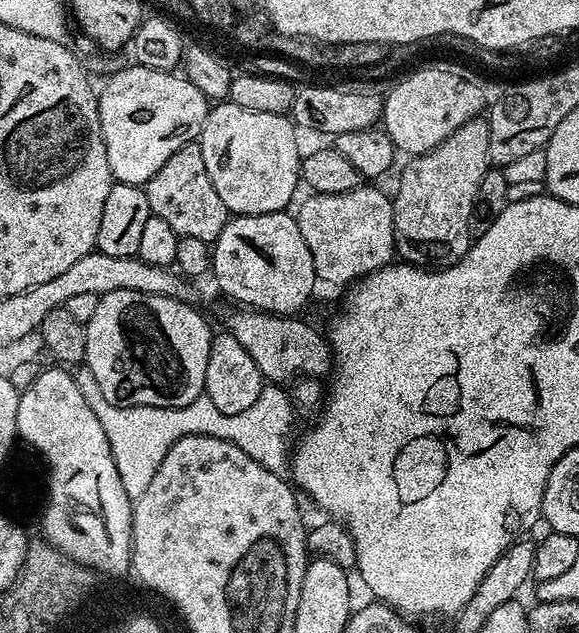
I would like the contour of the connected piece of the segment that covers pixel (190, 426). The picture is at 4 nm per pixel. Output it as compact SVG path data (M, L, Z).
M85 368L76 374L80 392L84 392L84 400L88 400L88 408L96 412L96 420L100 420L100 428L104 428L104 436L108 436L108 444L112 448L112 460L116 460L116 472L120 472L120 480L124 480L124 492L133 500L144 496L152 476L156 476L156 468L164 464L164 456L180 440L189 434L216 436L220 440L228 440L236 444L252 460L268 468L273 474L282 474L292 458L292 438L290 429L296 421L296 413L290 401L290 395L281 385L263 385L260 396L252 408L244 408L239 414L225 414L212 404L205 396L192 400L192 404L184 404L180 408L160 408L159 406L117 406L108 404L100 392L100 384L96 384L96 376Z

